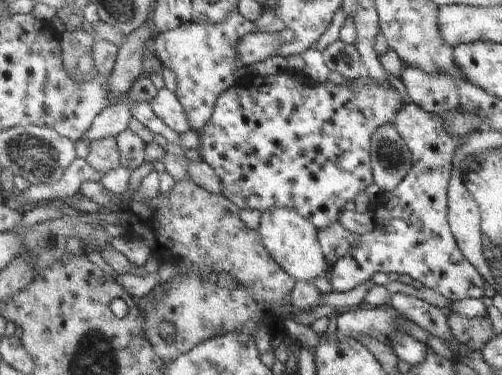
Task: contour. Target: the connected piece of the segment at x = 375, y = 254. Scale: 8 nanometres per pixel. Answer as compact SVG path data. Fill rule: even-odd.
M404 104L402 110L400 110L397 116L393 119L391 123L393 128L396 130L396 133L401 137L401 140L404 142L404 145L407 147L407 150L410 154L410 169L406 172L406 175L398 185L395 186L392 190L386 190L386 192L380 192L375 199L375 206L372 206L372 210L370 210L371 218L373 221L373 228L369 232L361 233L357 236L357 241L353 244L352 247L345 253L343 258L337 259L335 264L330 266L329 269L329 281L330 281L330 292L342 293L345 291L349 291L356 286L364 283L369 280L374 273L382 273L382 274L390 274L396 273L398 275L406 274L412 280L417 280L420 283L420 286L424 286L425 288L429 288L433 290L436 294L440 294L446 298L446 300L450 301L460 301L463 299L480 299L484 296L483 292L483 279L478 275L478 272L461 256L461 253L458 251L456 244L454 243L452 234L450 233L449 227L447 226L447 185L449 182L449 172L450 172L450 158L452 158L453 153L456 151L456 148L464 142L464 136L460 135L450 135L443 129L444 122L440 115L432 115L424 110L418 108L414 104Z

